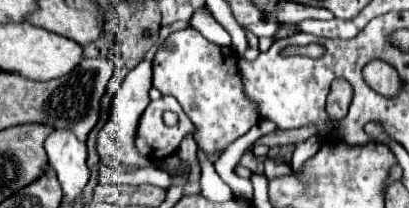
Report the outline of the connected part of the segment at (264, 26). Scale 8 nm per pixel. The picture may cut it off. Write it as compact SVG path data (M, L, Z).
M267 21L255 23L255 25L243 25L243 29L251 31L255 37L271 37L277 31L277 27L281 27L281 25L279 23L267 23Z

